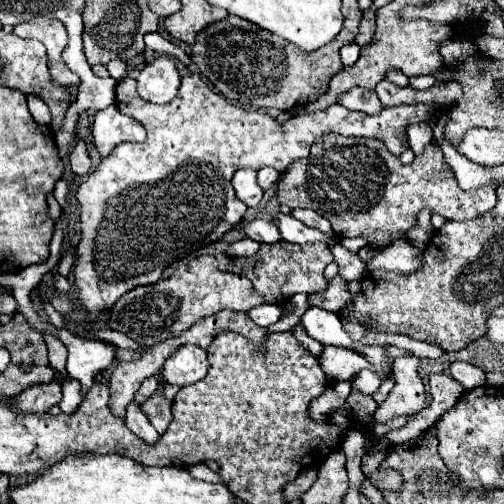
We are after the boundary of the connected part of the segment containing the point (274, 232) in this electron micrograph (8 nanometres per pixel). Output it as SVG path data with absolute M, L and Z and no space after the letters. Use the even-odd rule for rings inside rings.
M253 219L253 221L243 225L243 231L249 239L253 239L257 243L277 243L277 241L281 241L279 229L275 227L273 221L267 221L267 219Z

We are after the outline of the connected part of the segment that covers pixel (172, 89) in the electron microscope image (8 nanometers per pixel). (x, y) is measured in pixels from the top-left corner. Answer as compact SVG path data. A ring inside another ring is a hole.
M159 57L151 65L146 65L137 77L137 81L139 95L146 101L156 104L171 102L181 85L179 73L171 63L171 59L167 57Z

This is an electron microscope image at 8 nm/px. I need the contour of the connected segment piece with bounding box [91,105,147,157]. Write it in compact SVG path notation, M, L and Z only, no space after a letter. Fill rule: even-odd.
M117 105L99 111L93 119L93 143L101 157L107 157L111 149L123 141L145 141L145 127L133 117L123 115Z

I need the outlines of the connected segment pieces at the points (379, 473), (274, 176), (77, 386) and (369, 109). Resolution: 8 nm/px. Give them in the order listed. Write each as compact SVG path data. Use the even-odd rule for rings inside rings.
M379 467L375 473L369 475L369 481L371 481L373 487L379 489L381 493L383 493L383 491L397 491L397 489L401 489L401 475L399 475L395 469Z
M263 167L257 171L257 183L261 185L261 189L269 189L271 185L275 185L279 179L279 171L275 171L273 167Z
M67 379L61 383L63 387L63 399L59 403L63 413L73 413L77 409L77 405L81 403L81 383L77 379Z
M351 89L349 93L343 93L337 99L337 103L345 105L351 111L363 111L363 113L379 113L383 109L379 97L367 89Z

